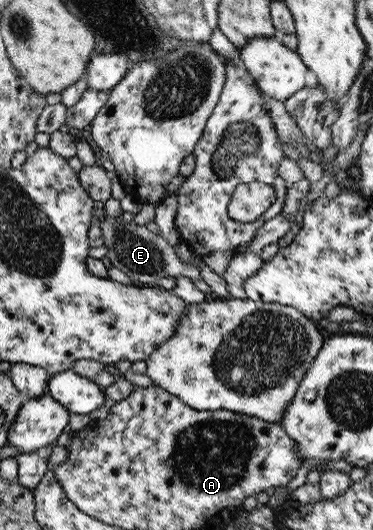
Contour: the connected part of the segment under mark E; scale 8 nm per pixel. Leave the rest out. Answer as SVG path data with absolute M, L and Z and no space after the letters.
M108 199L103 202L99 228L104 247L106 247L106 259L110 265L120 269L128 279L137 285L155 285L166 276L183 276L192 280L200 279L198 270L184 262L180 262L172 247L160 233L152 233L145 226L125 222L122 220L122 209L119 201Z

